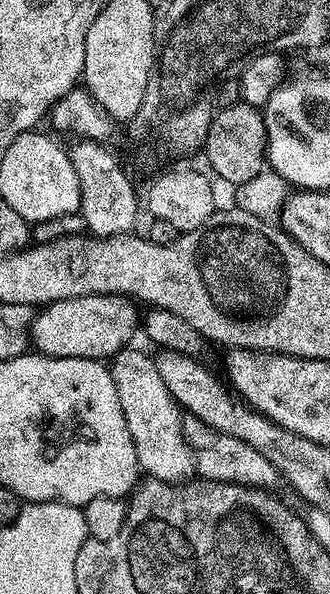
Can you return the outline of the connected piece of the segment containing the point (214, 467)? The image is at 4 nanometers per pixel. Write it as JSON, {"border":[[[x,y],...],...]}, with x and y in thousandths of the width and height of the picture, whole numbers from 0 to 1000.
{"border":[[[558,695],[555,732],[561,747],[573,747],[591,776],[591,798],[606,806],[773,818],[812,828],[830,827],[836,823],[830,818],[852,811],[845,790],[815,774],[803,774],[791,761],[779,761],[742,741],[718,741],[718,734],[682,734],[682,727],[658,727],[633,721],[633,714],[597,707],[597,700]]]}

